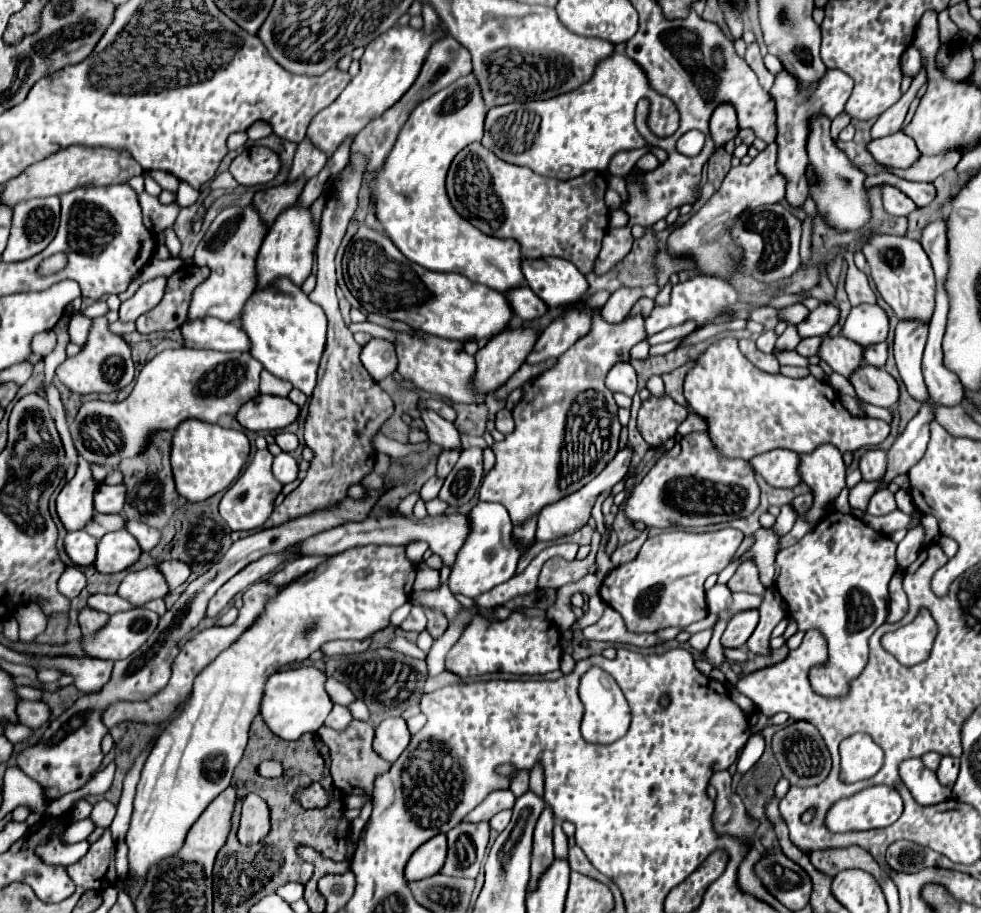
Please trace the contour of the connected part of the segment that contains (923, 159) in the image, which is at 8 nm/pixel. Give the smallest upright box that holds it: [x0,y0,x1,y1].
[886,148,962,182]

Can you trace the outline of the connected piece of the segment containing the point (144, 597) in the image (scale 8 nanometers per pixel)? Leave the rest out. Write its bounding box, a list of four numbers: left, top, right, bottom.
[118,566,168,606]

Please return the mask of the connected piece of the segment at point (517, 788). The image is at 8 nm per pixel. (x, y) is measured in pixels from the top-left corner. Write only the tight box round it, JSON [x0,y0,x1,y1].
[510,772,528,796]

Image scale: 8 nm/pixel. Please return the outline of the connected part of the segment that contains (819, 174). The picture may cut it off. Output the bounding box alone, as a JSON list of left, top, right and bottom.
[806,114,870,230]

